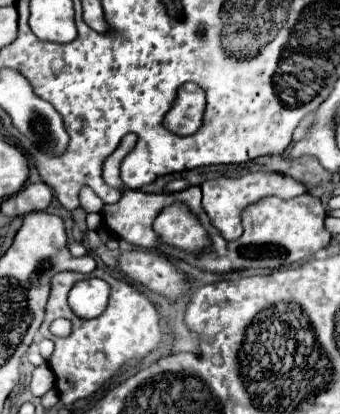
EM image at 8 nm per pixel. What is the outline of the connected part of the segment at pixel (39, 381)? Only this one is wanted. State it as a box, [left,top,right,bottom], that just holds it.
[30,362,55,397]

